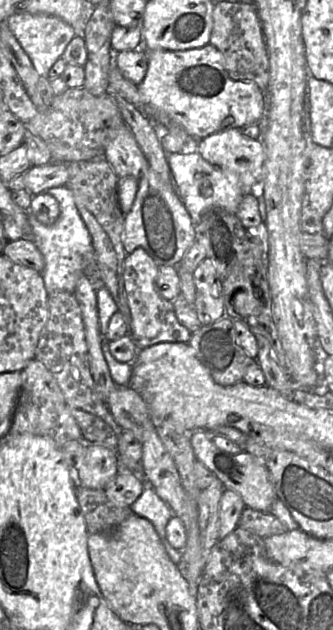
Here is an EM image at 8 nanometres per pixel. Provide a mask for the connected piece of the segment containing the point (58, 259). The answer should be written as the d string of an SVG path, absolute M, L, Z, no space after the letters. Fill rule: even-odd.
M66 186L51 188L43 194L52 195L59 204L60 214L52 225L40 223L29 214L30 235L28 238L43 255L45 268L42 277L48 296L52 293L75 291L78 280L94 266L94 249L89 231L76 207L73 194Z

